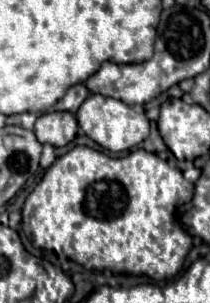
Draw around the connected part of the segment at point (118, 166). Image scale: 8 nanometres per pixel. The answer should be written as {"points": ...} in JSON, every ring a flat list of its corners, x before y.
{"points":[[73,147,71,151,67,151,65,155,61,155,43,175,41,183,31,191,31,195,25,199,25,205,23,205,23,231,25,235,29,237,29,241,33,243,33,247,53,251,60,261,65,261,69,264,73,262,79,265,79,272,82,272,82,268,85,270,97,270,103,271,109,269,109,271,115,271,115,273,131,273,131,275,147,275,155,281,163,281,163,279,171,279,175,277,181,267,183,267,183,261,191,249,191,235,185,233,177,214,178,206,188,203,193,197,193,183,187,181,183,177,183,172,177,167,171,167,167,161,159,159,155,153,149,153,145,149,137,149,133,153,129,153,127,157,109,157,101,151,95,151,91,147]]}

